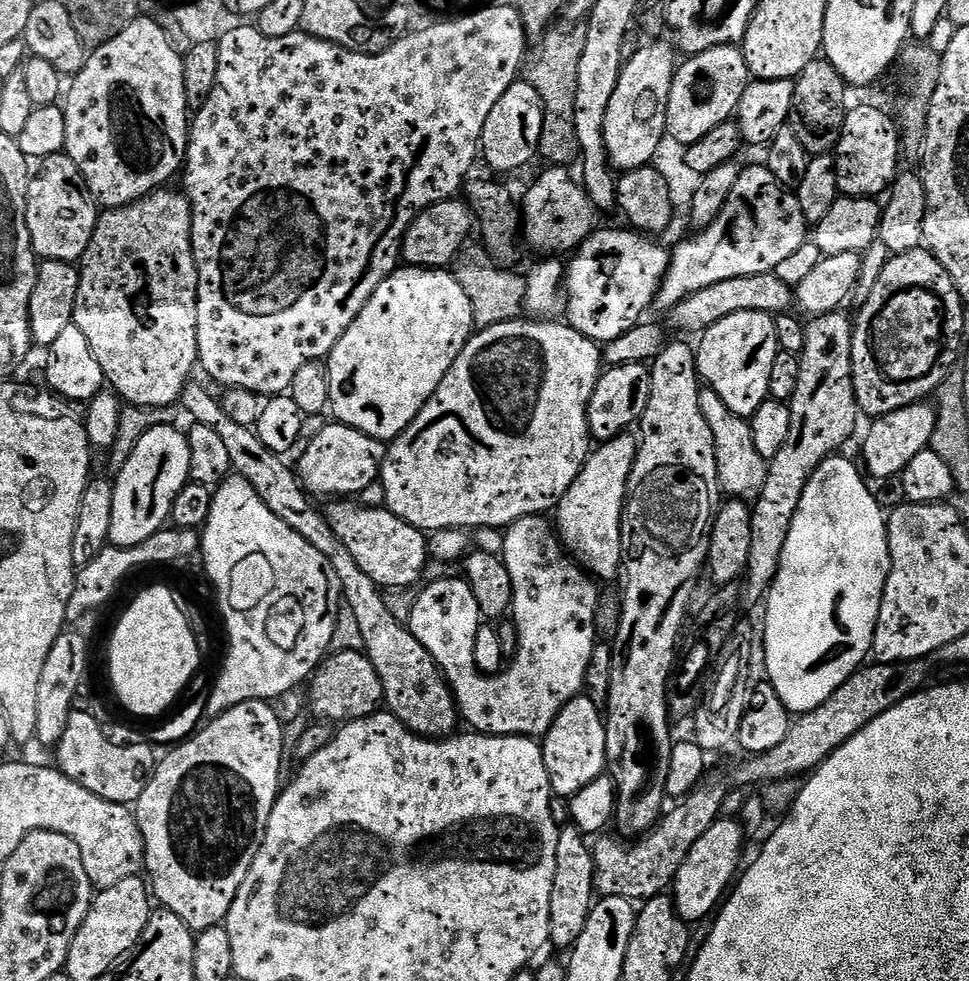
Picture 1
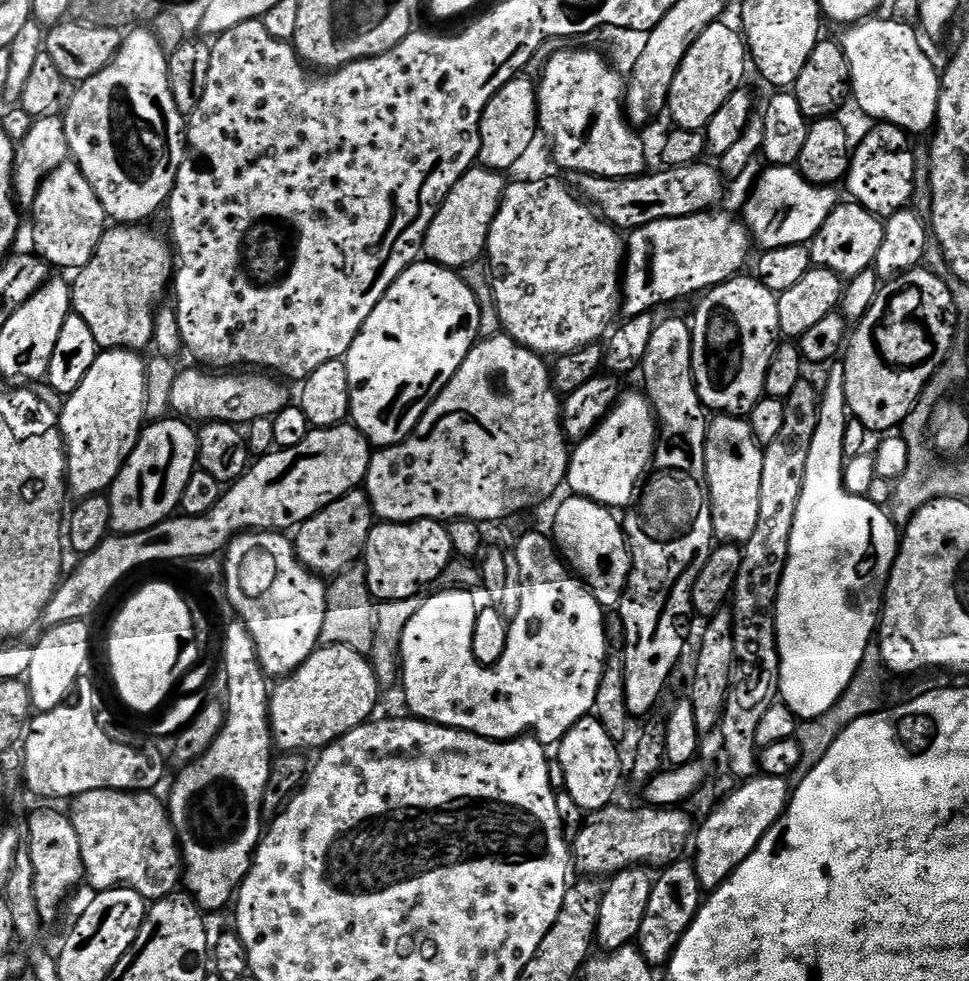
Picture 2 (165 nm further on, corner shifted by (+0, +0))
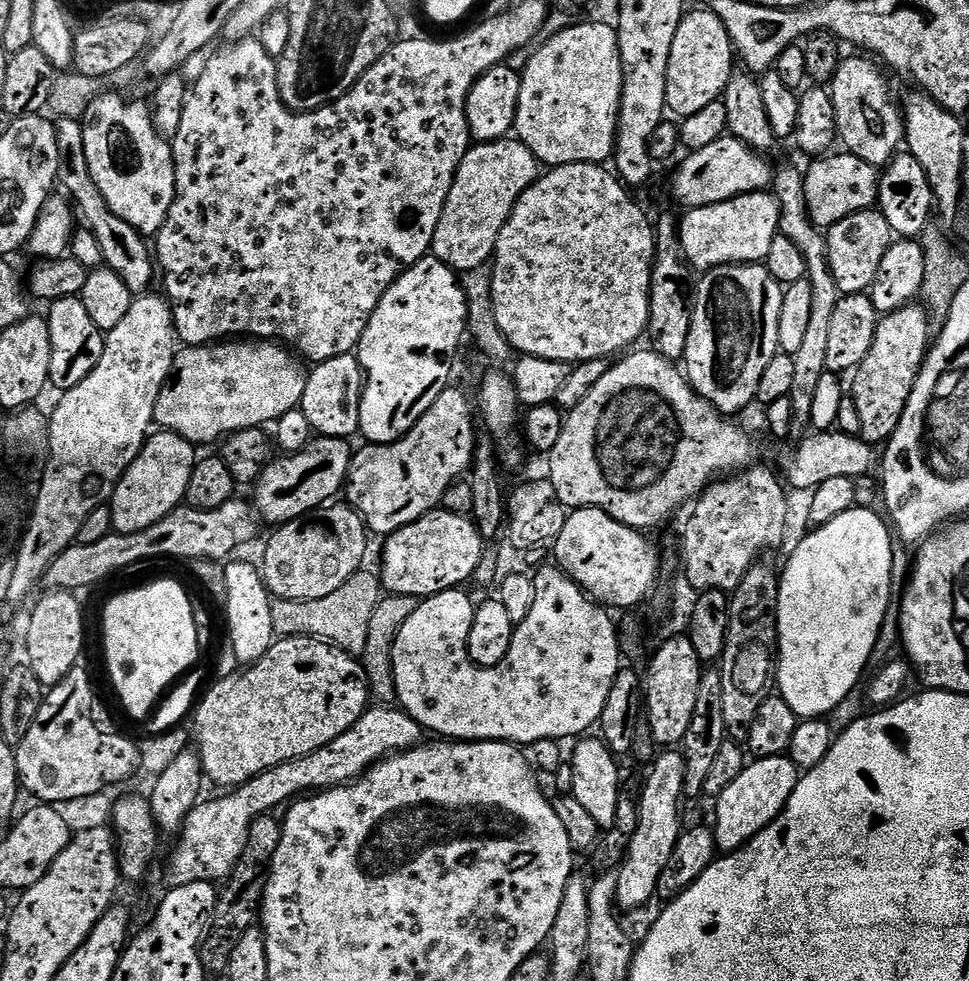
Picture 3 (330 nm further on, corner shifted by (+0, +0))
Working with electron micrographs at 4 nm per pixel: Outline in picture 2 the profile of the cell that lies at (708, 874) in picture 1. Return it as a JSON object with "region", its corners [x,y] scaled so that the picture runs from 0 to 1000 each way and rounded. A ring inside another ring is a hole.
{"region":[[[781,789],[769,794],[716,848],[716,880],[723,906],[737,907],[774,872],[782,858],[809,831],[815,814],[815,799],[808,791]]]}

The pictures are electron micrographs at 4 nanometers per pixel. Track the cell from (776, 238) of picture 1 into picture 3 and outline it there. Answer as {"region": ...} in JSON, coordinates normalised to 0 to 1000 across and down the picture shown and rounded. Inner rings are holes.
{"region":[[[874,153],[868,156],[868,159],[851,157],[839,162],[835,166],[838,168],[830,175],[834,217],[837,218],[842,231],[847,234],[858,232],[859,229],[869,226],[869,222],[882,216],[897,215],[908,199],[908,179],[905,172],[890,165],[890,161],[880,159]]]}

